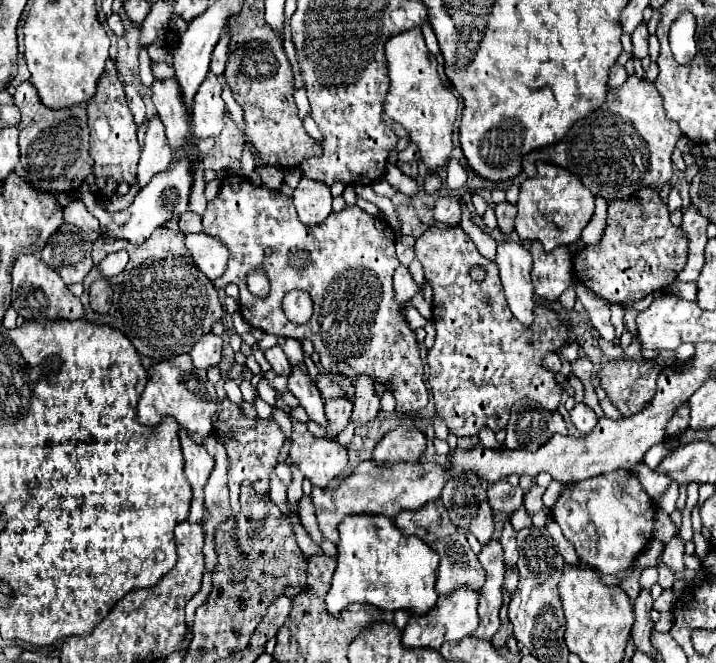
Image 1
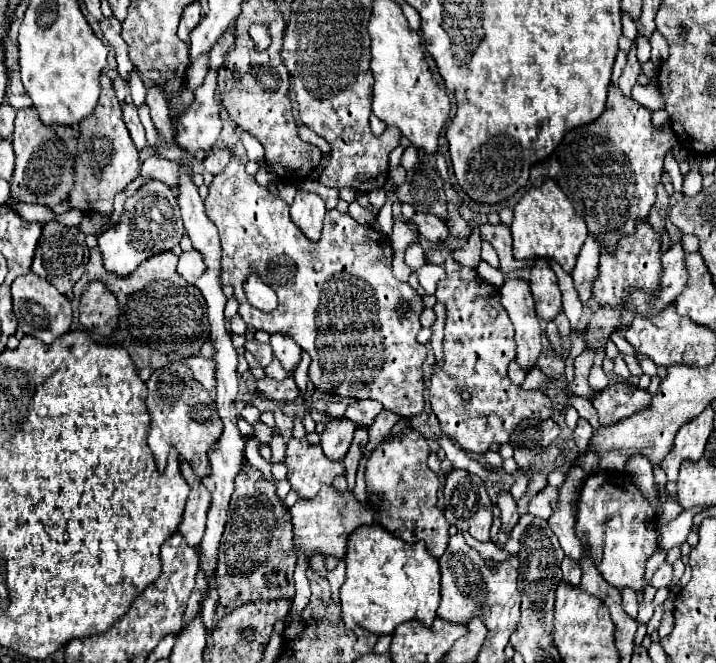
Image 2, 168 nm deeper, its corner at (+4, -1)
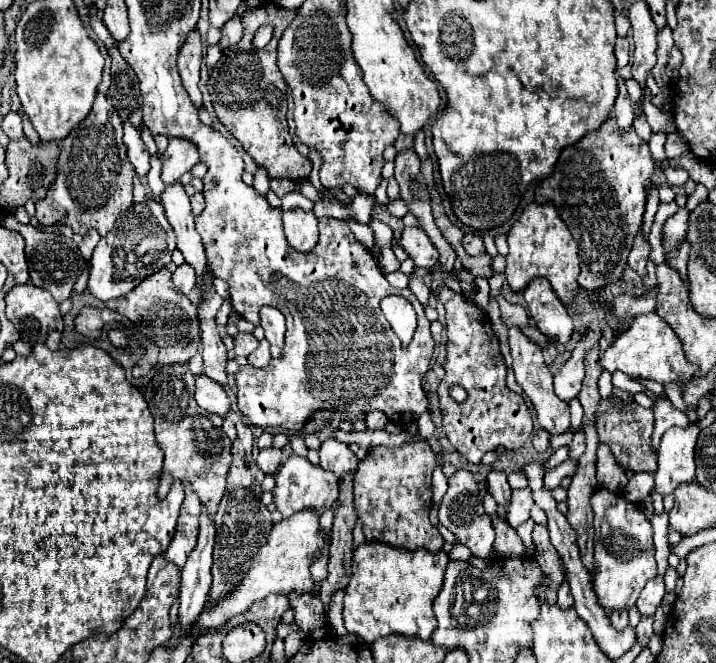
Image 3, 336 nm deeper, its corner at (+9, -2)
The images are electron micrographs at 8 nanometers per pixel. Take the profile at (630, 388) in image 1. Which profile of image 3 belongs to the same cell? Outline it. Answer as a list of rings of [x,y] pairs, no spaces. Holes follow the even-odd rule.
[[[634,402],[630,410],[624,410],[620,416],[616,414],[616,410],[608,408],[596,418],[596,430],[598,430],[600,442],[610,446],[620,466],[632,472],[642,472],[642,470],[656,472],[656,454],[650,448],[650,434],[654,430],[654,414],[650,408],[642,408],[640,404]]]

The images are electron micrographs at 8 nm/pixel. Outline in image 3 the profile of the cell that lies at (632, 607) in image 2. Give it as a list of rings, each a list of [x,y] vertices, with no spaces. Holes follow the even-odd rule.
[[[624,608],[624,612],[608,612],[608,618],[616,630],[624,630],[628,626],[628,610],[626,608]]]

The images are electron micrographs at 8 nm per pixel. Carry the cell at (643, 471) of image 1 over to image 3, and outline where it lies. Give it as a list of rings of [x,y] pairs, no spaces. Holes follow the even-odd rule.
[[[692,422],[686,428],[674,426],[662,436],[658,448],[658,470],[654,474],[654,490],[662,496],[672,494],[678,484],[694,478],[694,448],[698,434],[700,428]]]

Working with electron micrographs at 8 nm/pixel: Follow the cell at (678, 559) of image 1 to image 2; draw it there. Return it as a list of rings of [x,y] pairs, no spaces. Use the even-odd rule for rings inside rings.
[[[665,561],[657,571],[655,571],[655,575],[653,575],[653,579],[651,579],[651,585],[655,587],[655,589],[661,589],[661,587],[669,587],[669,583],[671,583],[671,577],[673,577],[673,567]]]

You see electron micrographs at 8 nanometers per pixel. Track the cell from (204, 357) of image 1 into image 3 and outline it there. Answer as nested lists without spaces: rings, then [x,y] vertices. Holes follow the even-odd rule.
[[[204,374],[194,376],[196,378],[196,392],[194,398],[198,402],[200,408],[204,408],[206,412],[224,416],[230,410],[230,398],[224,392],[224,388],[220,384],[216,384],[214,380],[210,380]]]

